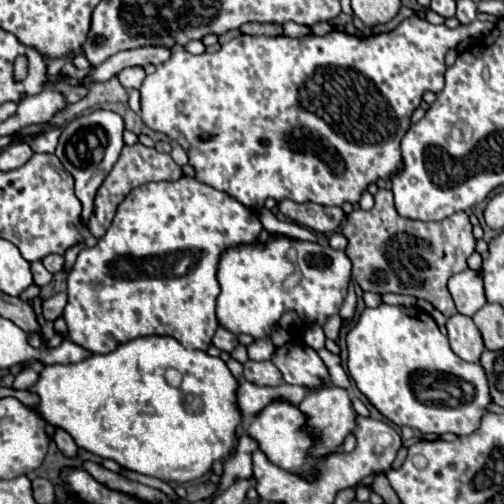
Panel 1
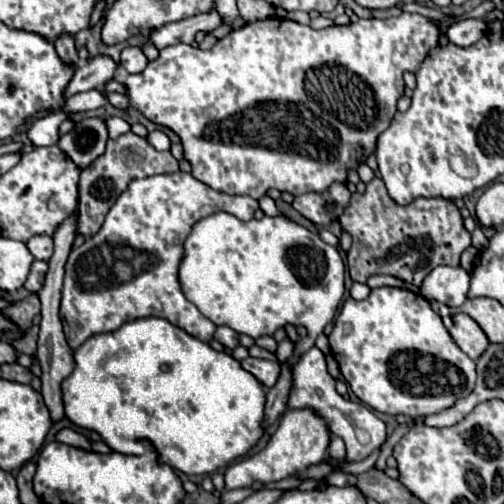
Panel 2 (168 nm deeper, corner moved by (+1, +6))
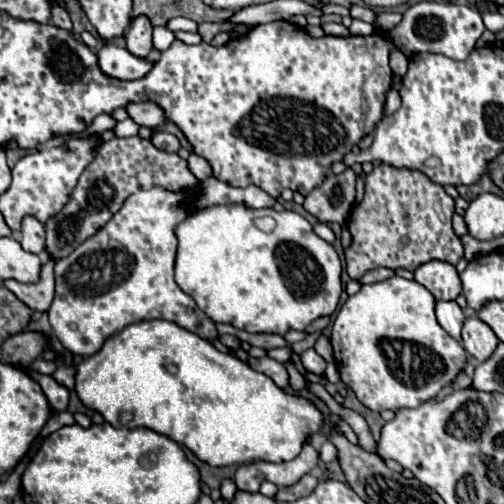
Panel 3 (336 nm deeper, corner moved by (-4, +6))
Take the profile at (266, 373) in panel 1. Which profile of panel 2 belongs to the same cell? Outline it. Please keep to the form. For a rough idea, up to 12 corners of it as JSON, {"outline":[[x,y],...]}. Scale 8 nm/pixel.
{"outline":[[245,358],[241,366],[265,388],[275,386],[279,362]]}

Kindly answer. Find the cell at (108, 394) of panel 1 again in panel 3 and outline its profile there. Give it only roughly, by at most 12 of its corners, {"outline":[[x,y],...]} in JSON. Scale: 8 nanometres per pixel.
{"outline":[[168,320],[76,366],[80,402],[214,468],[292,460],[322,414]]}

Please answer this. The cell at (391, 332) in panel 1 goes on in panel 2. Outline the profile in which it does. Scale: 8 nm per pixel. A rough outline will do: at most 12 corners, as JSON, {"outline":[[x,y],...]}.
{"outline":[[421,294],[347,298],[333,358],[365,406],[425,418],[475,362]]}

